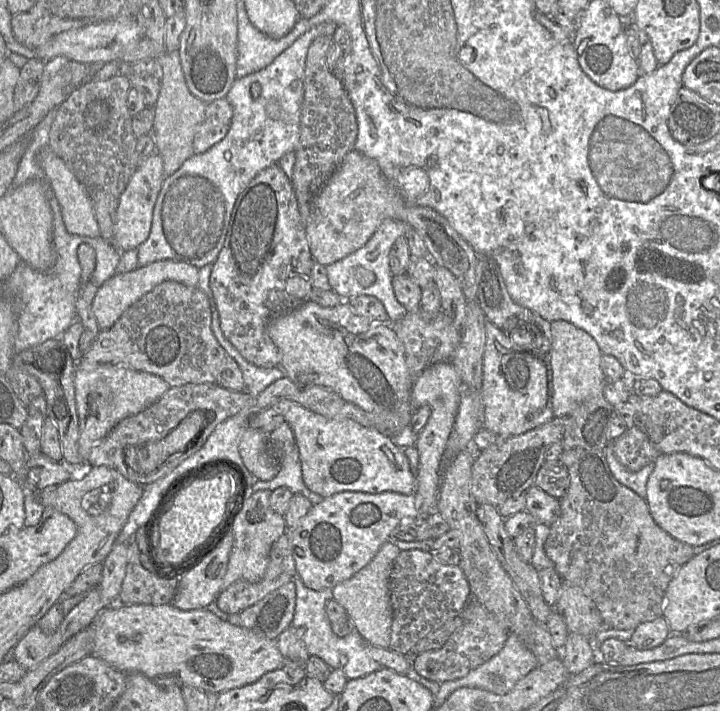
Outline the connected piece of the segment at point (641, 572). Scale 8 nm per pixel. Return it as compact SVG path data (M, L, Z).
M575 448L572 450L564 450L560 459L568 468L570 474L570 485L565 496L560 499L559 518L550 526L550 535L545 542L547 556L554 562L555 570L565 583L580 587L584 593L595 602L601 613L604 627L612 627L612 629L616 630L635 630L637 626L643 622L653 621L662 617L665 608L667 588L683 565L695 555L694 549L697 546L691 546L677 540L655 522L646 499L639 496L636 492L623 485L615 478L608 465L605 448Z

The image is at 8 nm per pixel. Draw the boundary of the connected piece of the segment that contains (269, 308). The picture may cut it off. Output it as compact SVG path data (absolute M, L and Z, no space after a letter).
M275 163L258 173L239 194L223 247L210 275L210 287L219 311L222 331L246 360L264 368L280 365L280 351L270 338L267 327L272 319L310 301L313 290L310 274L314 262L291 179Z

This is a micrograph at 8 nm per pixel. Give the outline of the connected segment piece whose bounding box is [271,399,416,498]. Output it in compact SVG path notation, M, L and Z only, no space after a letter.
M289 399L280 400L271 407L284 416L293 431L302 477L311 491L324 498L343 491L415 493L416 476L411 471L405 448L396 445L392 437L351 419L326 418Z

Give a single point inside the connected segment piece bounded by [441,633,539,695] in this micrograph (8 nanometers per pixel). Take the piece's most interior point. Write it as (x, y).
(498, 675)

